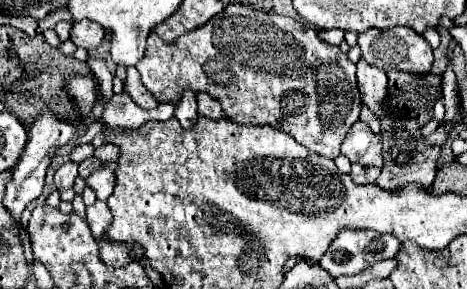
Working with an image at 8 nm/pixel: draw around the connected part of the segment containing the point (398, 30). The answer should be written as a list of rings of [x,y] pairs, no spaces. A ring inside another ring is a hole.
[[[390,27],[390,29],[368,29],[358,35],[358,47],[362,49],[362,59],[374,67],[380,67],[384,71],[398,69],[408,73],[428,73],[432,67],[432,47],[428,45],[422,35],[416,35],[410,27]]]

